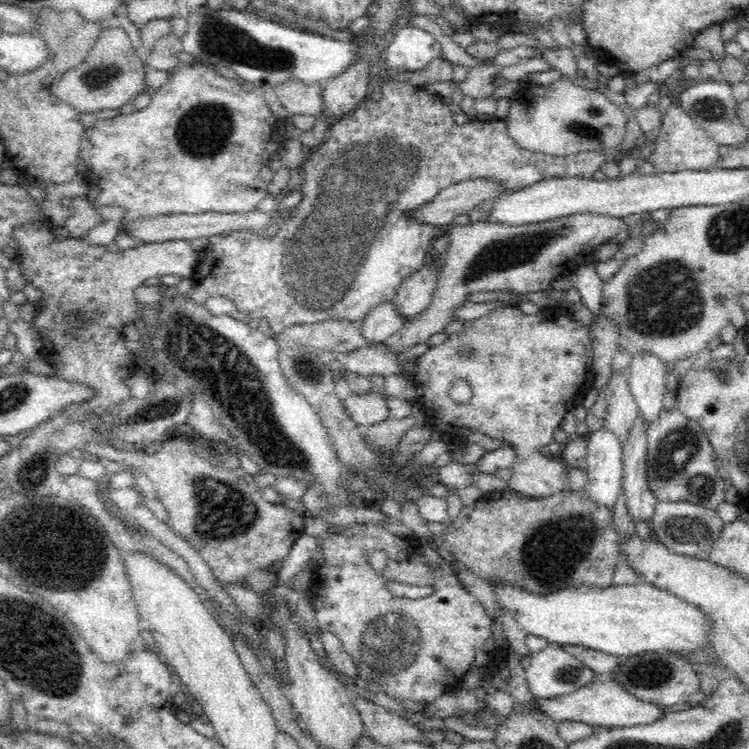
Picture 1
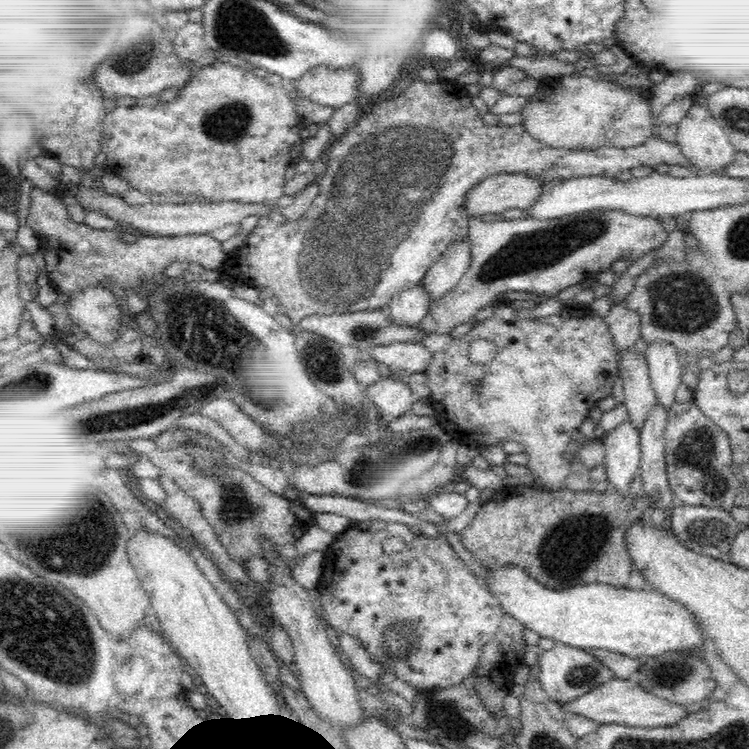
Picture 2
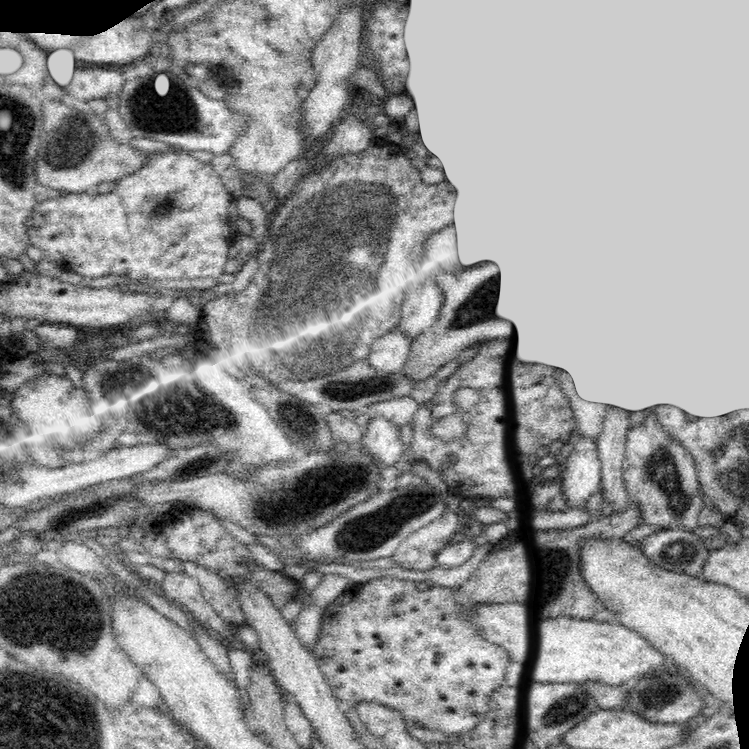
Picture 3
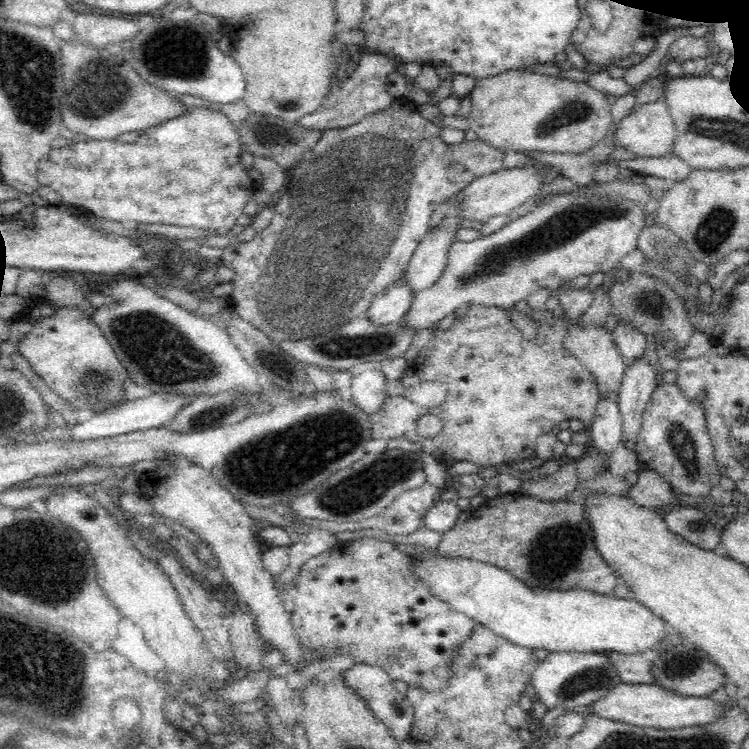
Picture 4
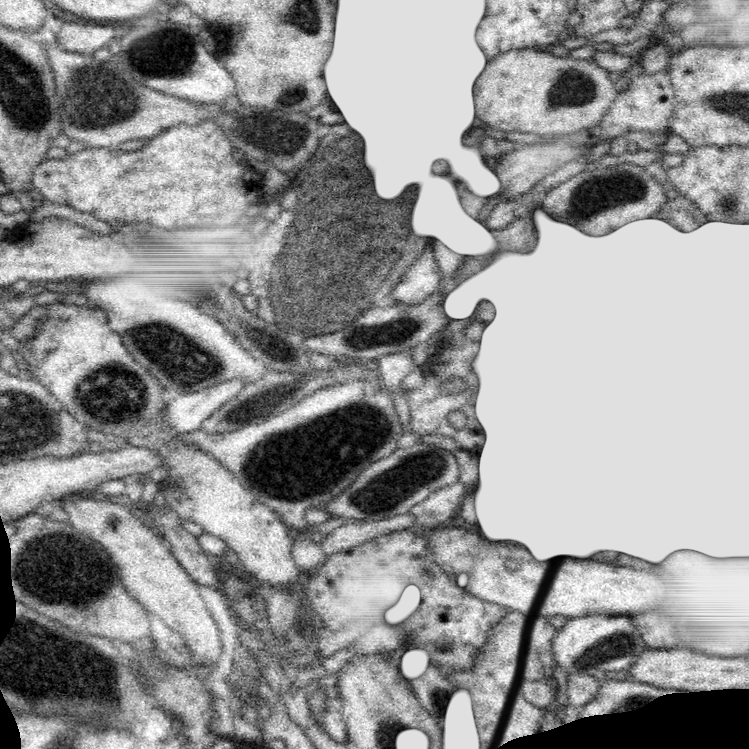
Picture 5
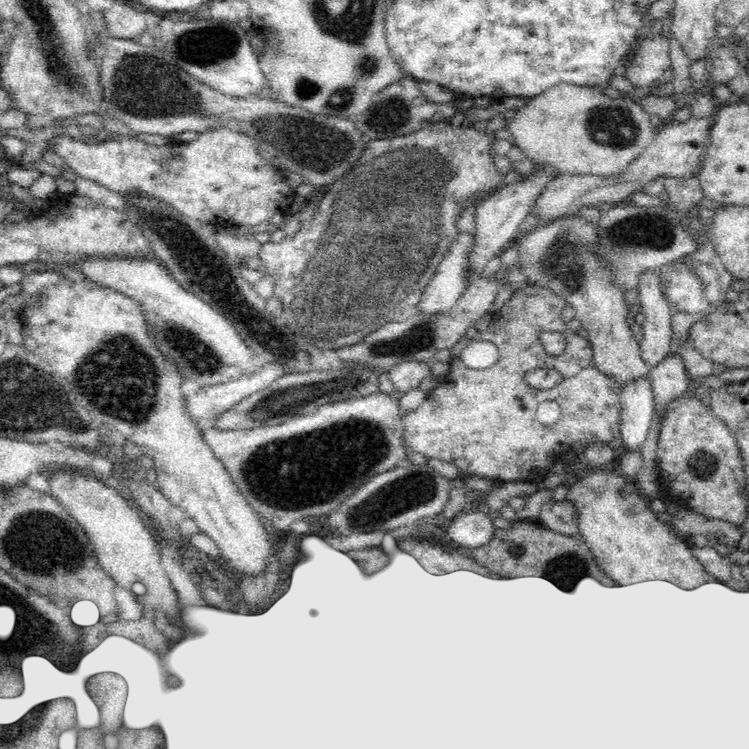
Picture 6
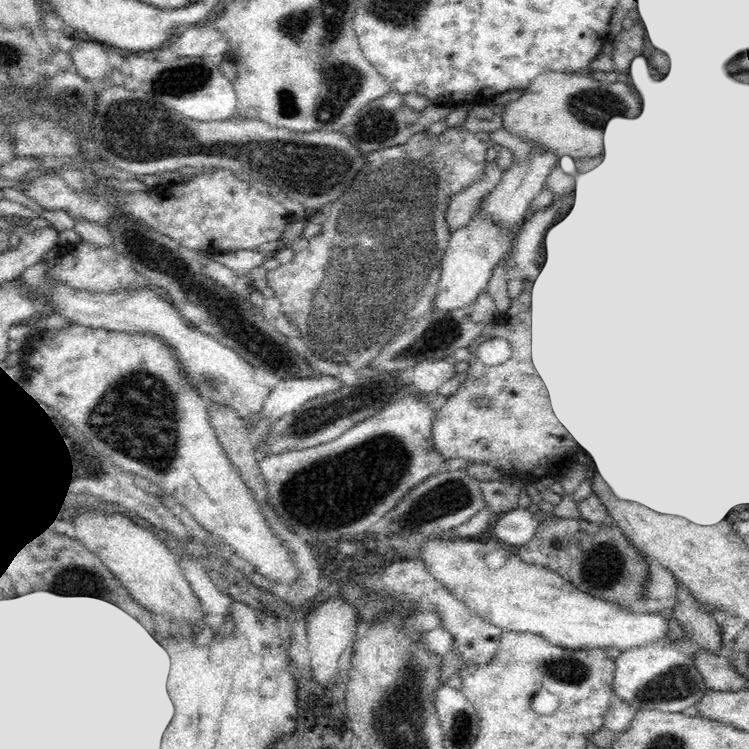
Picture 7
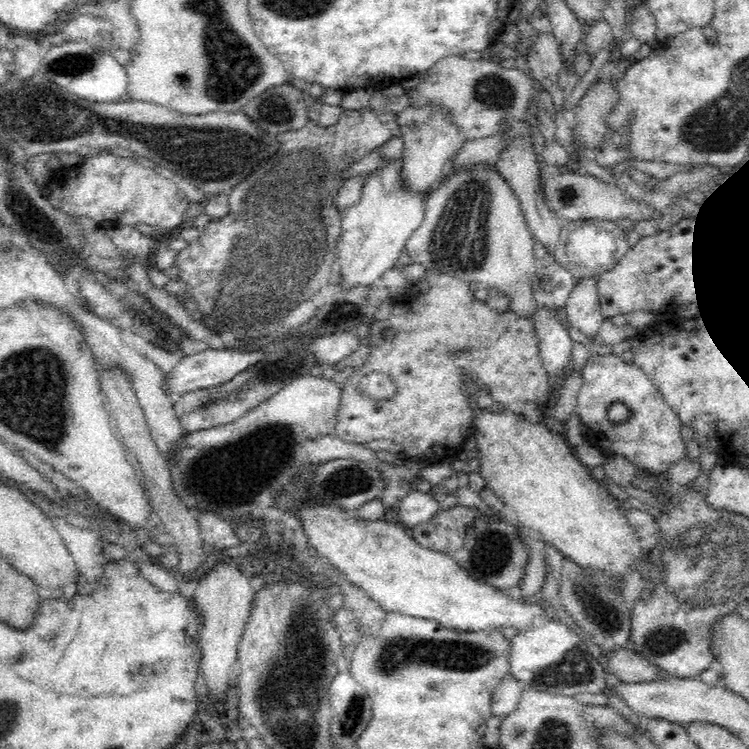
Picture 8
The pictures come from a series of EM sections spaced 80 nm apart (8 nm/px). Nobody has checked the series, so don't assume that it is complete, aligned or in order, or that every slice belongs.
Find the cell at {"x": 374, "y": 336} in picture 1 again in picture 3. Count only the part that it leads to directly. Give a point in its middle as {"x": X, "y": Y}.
{"x": 388, "y": 355}

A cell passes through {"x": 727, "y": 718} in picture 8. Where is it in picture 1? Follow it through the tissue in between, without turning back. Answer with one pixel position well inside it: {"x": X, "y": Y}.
{"x": 607, "y": 705}

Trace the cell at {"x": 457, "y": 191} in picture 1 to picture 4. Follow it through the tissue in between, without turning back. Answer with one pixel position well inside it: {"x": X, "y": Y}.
{"x": 495, "y": 195}

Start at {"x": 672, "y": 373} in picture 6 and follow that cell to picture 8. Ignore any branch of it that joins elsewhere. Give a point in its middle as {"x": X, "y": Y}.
{"x": 583, "y": 309}

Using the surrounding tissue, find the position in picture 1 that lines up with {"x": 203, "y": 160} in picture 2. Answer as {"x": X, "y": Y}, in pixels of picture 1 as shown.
{"x": 181, "y": 168}

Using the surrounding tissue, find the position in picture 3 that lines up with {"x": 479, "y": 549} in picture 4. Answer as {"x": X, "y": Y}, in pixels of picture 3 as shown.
{"x": 504, "y": 582}

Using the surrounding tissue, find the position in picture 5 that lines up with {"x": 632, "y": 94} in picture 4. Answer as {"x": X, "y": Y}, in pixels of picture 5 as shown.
{"x": 632, "y": 72}

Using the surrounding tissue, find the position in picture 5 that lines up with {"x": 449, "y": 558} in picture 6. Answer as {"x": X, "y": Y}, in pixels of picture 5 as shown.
{"x": 471, "y": 533}

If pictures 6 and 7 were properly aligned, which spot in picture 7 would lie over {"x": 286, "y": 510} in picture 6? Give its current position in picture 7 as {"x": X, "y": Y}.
{"x": 320, "y": 533}

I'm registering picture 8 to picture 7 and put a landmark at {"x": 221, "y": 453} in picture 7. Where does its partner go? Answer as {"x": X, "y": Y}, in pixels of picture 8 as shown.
{"x": 115, "y": 436}

